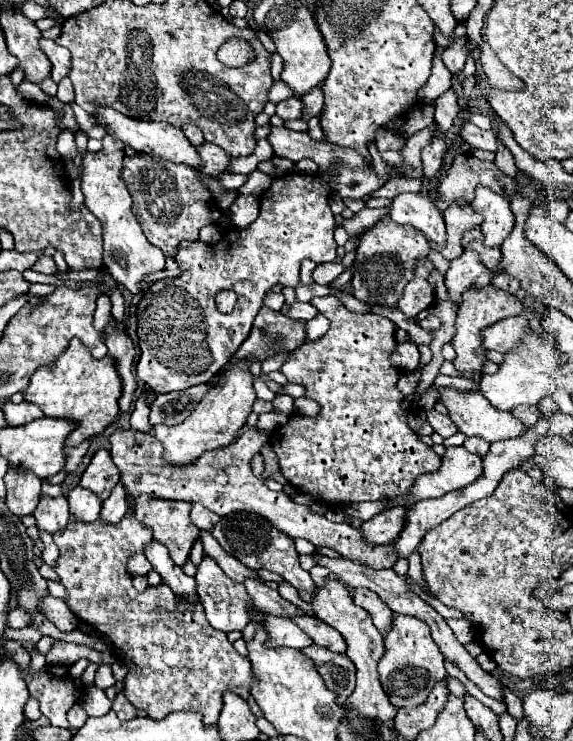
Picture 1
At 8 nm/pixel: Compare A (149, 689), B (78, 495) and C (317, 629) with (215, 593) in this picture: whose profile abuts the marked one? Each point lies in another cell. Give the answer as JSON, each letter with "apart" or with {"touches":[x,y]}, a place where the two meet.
{"A":{"touches":[208,620]},"B":"apart","C":"apart"}

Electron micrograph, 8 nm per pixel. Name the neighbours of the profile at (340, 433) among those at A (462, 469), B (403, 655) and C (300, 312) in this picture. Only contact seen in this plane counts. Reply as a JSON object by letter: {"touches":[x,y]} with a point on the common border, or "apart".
{"A":{"touches":[418,477]},"B":"apart","C":{"touches":[314,306]}}

